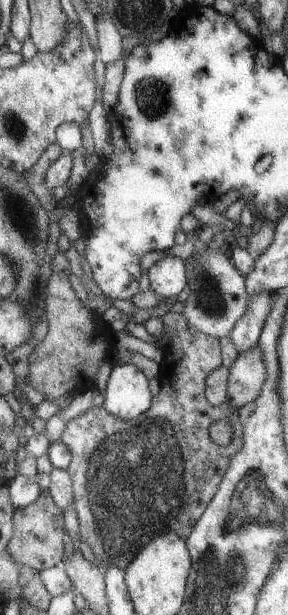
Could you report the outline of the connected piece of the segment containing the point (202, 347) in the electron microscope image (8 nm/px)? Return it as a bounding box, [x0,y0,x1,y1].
[61,311,245,569]

